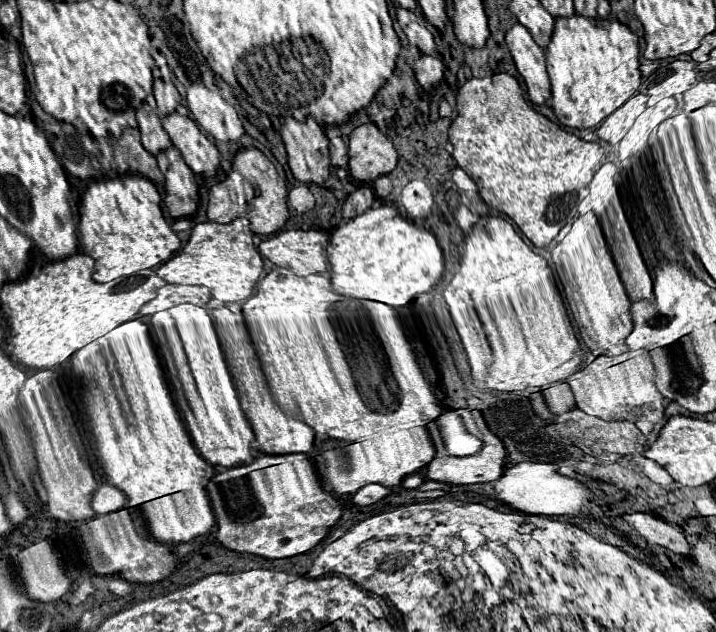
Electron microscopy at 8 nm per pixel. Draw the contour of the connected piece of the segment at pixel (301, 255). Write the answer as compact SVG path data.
M286 230L273 232L275 236L259 244L259 252L281 268L293 270L297 276L327 272L327 244L329 234L321 230Z

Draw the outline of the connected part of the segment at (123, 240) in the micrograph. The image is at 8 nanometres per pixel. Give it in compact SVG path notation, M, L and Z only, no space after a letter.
M125 174L111 180L91 182L81 198L79 214L83 252L95 260L95 282L111 282L159 266L181 248L177 234L163 218L161 196L155 184L145 176Z

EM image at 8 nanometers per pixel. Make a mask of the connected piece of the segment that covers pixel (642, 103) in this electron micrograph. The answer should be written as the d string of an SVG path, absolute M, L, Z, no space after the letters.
M635 94L629 98L621 108L617 108L611 116L603 120L603 124L597 130L597 136L601 140L607 140L611 146L617 146L621 138L627 134L627 130L633 126L635 118L647 108L647 96Z

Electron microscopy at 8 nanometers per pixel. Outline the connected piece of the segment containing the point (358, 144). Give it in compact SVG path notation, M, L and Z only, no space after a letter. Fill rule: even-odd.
M375 124L355 128L347 138L349 147L348 173L359 183L370 183L385 176L397 166L397 152L389 138Z

